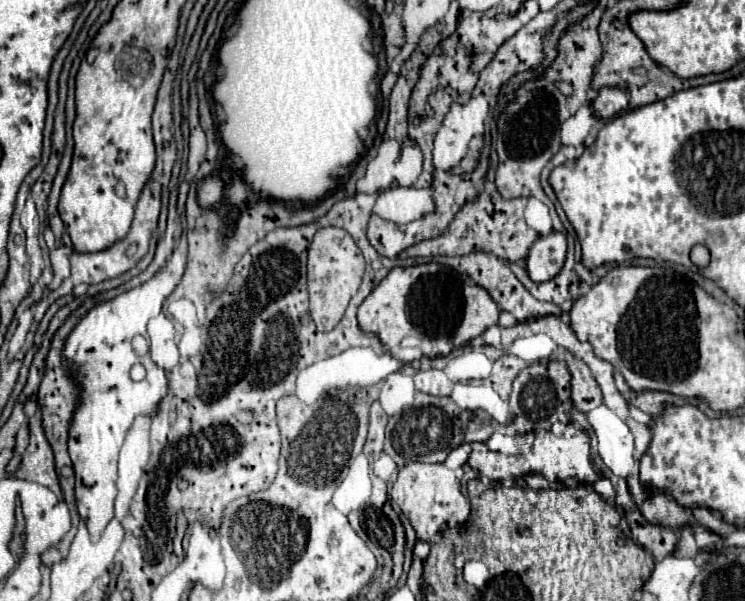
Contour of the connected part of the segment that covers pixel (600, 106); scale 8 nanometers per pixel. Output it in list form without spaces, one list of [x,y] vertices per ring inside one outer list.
[[[603,87],[603,89],[599,89],[599,93],[591,101],[591,105],[593,105],[597,117],[607,121],[629,105],[629,97],[625,95],[625,91],[617,89],[617,87]]]

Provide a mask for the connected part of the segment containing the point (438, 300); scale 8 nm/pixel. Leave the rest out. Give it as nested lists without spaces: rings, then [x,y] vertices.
[[[431,261],[395,267],[359,305],[357,319],[359,327],[365,333],[377,335],[395,359],[413,363],[427,353],[421,347],[423,343],[429,343],[429,357],[443,357],[453,347],[467,345],[485,329],[497,325],[499,313],[501,309],[485,289],[469,279],[461,279],[455,269]]]

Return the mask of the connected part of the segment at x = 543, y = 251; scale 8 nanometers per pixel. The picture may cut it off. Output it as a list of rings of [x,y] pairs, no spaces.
[[[563,233],[539,237],[527,255],[527,273],[535,283],[543,283],[559,275],[567,255],[567,239]]]

